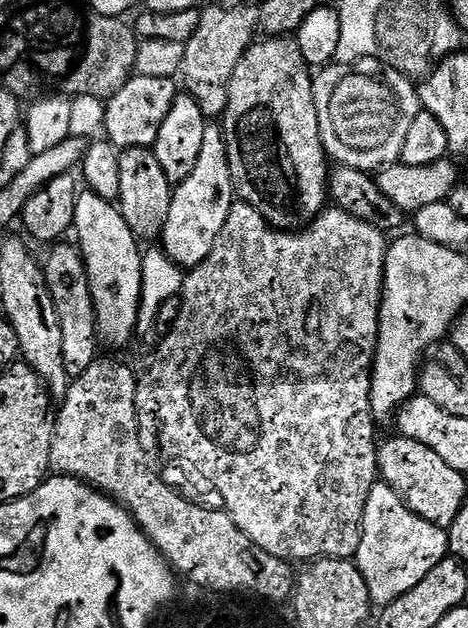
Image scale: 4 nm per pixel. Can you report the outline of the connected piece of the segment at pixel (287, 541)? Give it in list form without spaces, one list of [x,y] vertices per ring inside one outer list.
[[[242,201],[235,202],[231,207],[229,217],[225,217],[225,225],[221,228],[221,233],[213,245],[213,253],[209,253],[209,257],[205,257],[205,261],[201,261],[201,265],[190,268],[186,272],[181,292],[183,304],[179,307],[179,316],[176,317],[175,324],[171,327],[171,332],[160,341],[159,348],[156,349],[155,356],[151,359],[151,364],[143,372],[141,370],[138,372],[135,404],[139,410],[142,426],[146,430],[147,427],[151,431],[159,430],[159,447],[165,454],[172,455],[175,459],[184,459],[185,462],[192,463],[199,471],[208,471],[211,474],[212,485],[224,495],[224,504],[222,503],[222,506],[227,514],[230,515],[232,521],[239,526],[241,533],[245,533],[245,537],[249,537],[249,541],[253,541],[261,549],[265,549],[265,553],[272,554],[273,557],[288,561],[296,561],[295,559],[318,561],[324,557],[328,559],[354,560],[357,549],[361,545],[365,501],[369,501],[369,493],[373,489],[373,485],[379,475],[379,449],[377,438],[375,439],[377,420],[371,408],[371,370],[375,364],[375,350],[379,340],[379,310],[383,304],[383,274],[385,273],[385,257],[387,256],[388,246],[388,236],[381,229],[377,229],[357,217],[353,217],[349,212],[343,211],[340,207],[334,205],[328,206],[302,229],[280,231],[278,227],[273,227],[267,223],[265,217],[261,217],[261,213],[257,213],[257,209],[253,209],[253,205]]]

